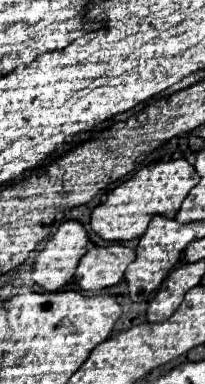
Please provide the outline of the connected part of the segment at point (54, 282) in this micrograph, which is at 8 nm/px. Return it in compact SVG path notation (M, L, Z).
M78 220L60 224L46 248L40 250L34 262L32 280L48 292L66 286L72 280L80 258L88 252L88 242L86 228Z

